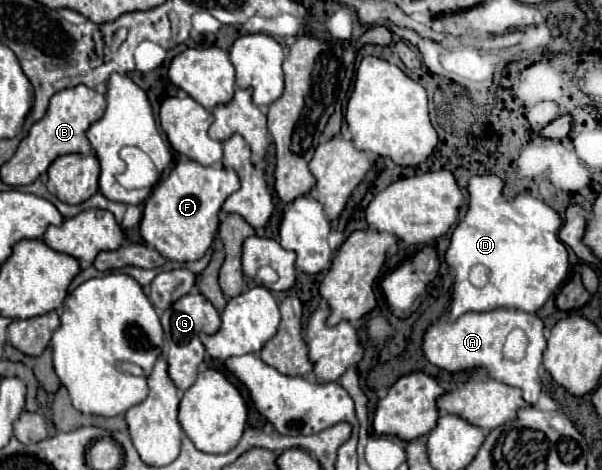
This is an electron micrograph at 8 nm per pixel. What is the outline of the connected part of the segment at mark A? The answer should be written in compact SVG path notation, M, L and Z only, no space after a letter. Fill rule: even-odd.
M496 308L490 312L468 312L460 316L458 320L436 320L428 326L424 334L424 356L428 362L436 364L442 370L458 372L466 368L484 368L490 378L504 382L508 386L520 388L524 394L524 400L530 404L536 404L542 382L540 382L540 366L542 366L542 352L546 348L544 338L544 322L534 312L524 310L510 310L510 308ZM512 328L522 328L528 334L528 348L520 362L506 362L502 356L502 346L506 340L506 334Z

